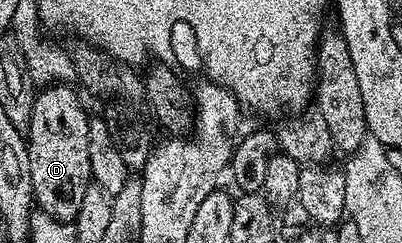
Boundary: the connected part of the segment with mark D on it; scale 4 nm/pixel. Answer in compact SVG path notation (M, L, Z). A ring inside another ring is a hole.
M55 83L35 95L27 143L35 205L52 218L67 222L76 220L85 190L92 184L88 158L90 116L72 89L69 83Z

